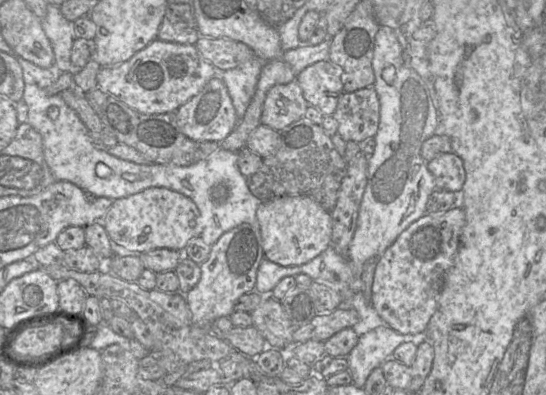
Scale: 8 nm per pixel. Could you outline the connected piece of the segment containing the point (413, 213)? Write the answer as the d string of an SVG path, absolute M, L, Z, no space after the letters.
M380 26L375 36L375 47L372 60L375 75L374 88L380 103L379 127L375 139L375 149L368 158L367 184L359 208L357 227L351 240L348 255L339 255L333 247L309 261L308 263L285 267L266 258L262 259L257 271L255 291L263 295L270 295L275 286L284 277L299 274L308 275L314 282L323 283L339 292L344 301L359 313L360 321L352 327L358 336L367 333L379 326L388 324L379 316L377 311L363 295L364 283L361 274L364 264L371 258L380 257L395 239L414 221L426 214L426 204L430 194L435 190L435 183L427 162L422 158L420 151L422 143L433 135L439 125L439 116L430 93L429 86L415 70L408 67L402 58L402 48L393 28Z

